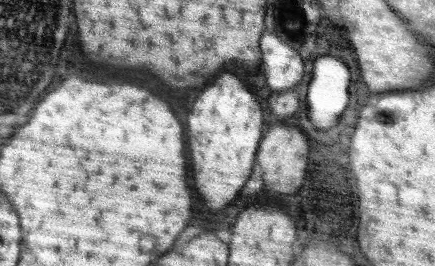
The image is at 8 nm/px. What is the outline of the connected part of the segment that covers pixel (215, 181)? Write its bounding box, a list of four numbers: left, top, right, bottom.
[186,73,266,211]

